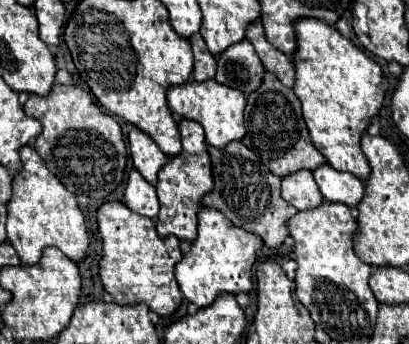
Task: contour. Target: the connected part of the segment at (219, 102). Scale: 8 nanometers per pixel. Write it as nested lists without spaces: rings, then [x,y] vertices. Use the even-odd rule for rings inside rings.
[[[189,81],[185,85],[177,85],[171,87],[167,93],[169,99],[169,107],[173,113],[177,113],[181,119],[189,119],[189,121],[197,121],[203,125],[205,129],[205,137],[207,143],[223,149],[227,147],[231,141],[241,141],[245,137],[245,97],[243,93],[239,93],[237,89],[231,89],[227,85],[219,85],[217,81]]]

